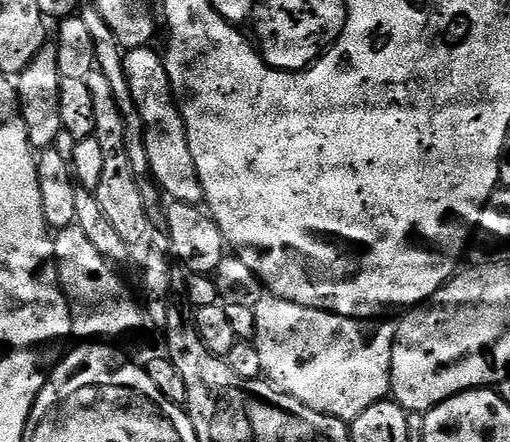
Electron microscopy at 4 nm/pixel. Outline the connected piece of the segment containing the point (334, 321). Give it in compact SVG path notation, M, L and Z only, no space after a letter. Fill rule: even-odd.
M268 294L252 310L255 314L252 343L257 345L259 359L263 361L264 379L274 388L303 402L303 406L319 414L333 416L336 420L352 422L359 418L359 414L363 414L363 410L375 406L390 395L391 354L395 346L396 323L352 320L350 316L336 316Z

